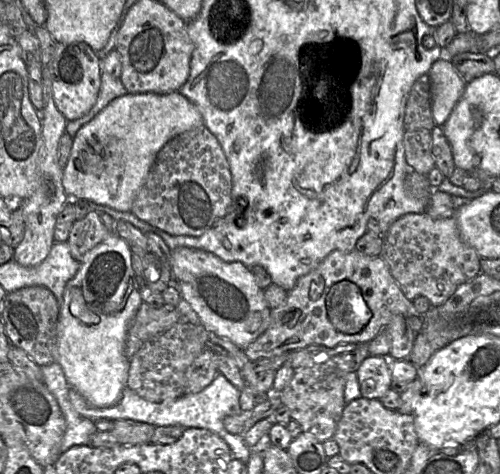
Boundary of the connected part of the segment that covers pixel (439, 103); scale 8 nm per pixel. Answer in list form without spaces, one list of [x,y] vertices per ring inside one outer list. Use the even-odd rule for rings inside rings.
[[[438,59],[429,70],[431,80],[431,107],[437,126],[444,126],[454,106],[460,99],[466,83],[451,61]]]

